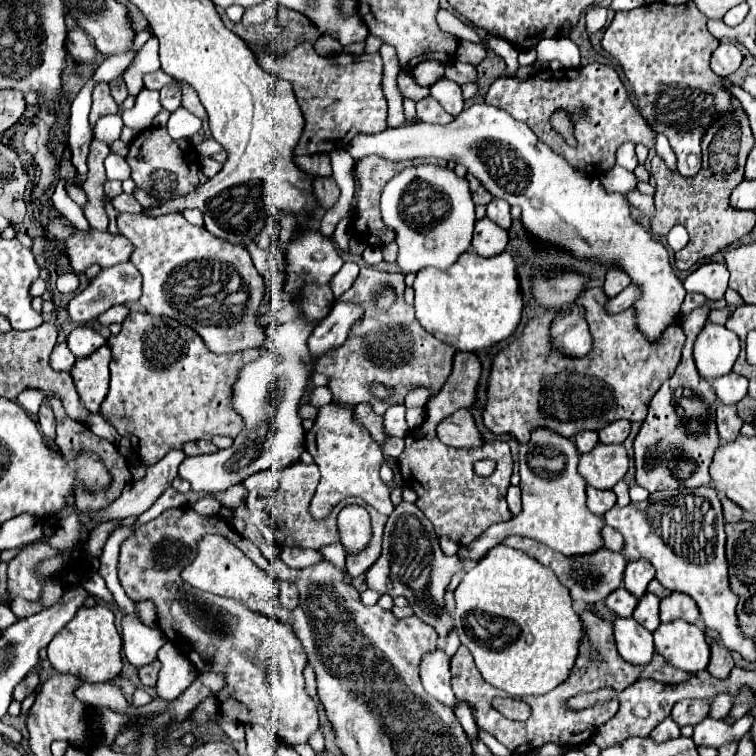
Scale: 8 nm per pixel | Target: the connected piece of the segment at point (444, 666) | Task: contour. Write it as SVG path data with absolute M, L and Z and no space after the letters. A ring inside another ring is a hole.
M442 648L426 654L420 664L420 678L424 690L434 696L438 702L446 704L448 708L458 708L460 700L454 696L450 688L450 658Z

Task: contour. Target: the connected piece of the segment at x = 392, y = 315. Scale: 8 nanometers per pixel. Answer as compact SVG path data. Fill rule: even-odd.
M362 268L356 282L350 290L346 290L336 302L354 302L362 304L366 308L362 320L350 328L350 336L342 344L342 360L326 360L316 362L316 372L322 372L328 376L328 388L332 392L332 402L356 406L356 404L370 404L374 412L384 414L390 406L402 404L404 396L412 392L414 388L428 388L434 396L442 384L446 382L450 370L452 370L452 356L454 348L450 344L440 342L438 338L430 336L418 324L414 316L414 306L408 306L404 300L404 276L400 272L382 272L376 268ZM378 284L392 284L398 298L386 312L374 310L374 306L366 304L370 298L370 292L378 288ZM370 382L382 382L386 386L394 388L394 396L388 402L380 402L368 394Z

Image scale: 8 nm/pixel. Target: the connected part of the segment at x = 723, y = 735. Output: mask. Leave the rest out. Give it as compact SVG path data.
M742 716L738 722L728 724L724 720L712 720L706 718L702 720L698 726L694 726L694 744L696 746L712 746L712 748L720 748L722 744L730 744L730 742L738 742L750 728L752 724L752 716Z

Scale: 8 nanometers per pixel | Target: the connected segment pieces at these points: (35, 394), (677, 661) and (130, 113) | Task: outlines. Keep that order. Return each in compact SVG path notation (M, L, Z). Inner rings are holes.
M26 389L18 395L16 400L29 414L36 415L41 403L47 396L58 398L58 394L53 392L46 392L40 389Z
M684 620L660 624L660 628L654 630L654 648L668 664L686 672L700 672L710 660L704 628Z
M140 90L140 94L136 96L136 106L132 110L124 110L122 112L122 120L128 128L138 128L144 130L148 126L152 126L152 120L158 116L158 112L162 110L160 104L160 92L156 90Z

